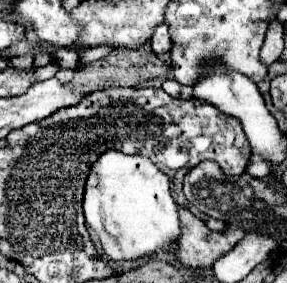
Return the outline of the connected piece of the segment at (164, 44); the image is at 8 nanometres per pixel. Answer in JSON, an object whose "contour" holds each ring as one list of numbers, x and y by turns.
{"contour":[[159,24,151,36,151,48,155,54,163,54,171,50,171,36,169,36,169,28,165,24]]}

